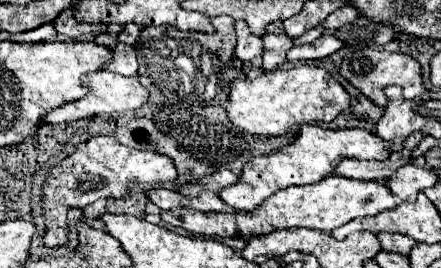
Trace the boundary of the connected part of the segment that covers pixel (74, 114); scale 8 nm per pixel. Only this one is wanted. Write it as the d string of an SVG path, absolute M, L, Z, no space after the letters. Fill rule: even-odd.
M100 70L100 72L90 72L88 76L84 76L82 82L90 88L90 94L48 112L44 116L44 122L48 122L48 124L76 122L76 120L82 120L82 118L92 118L96 114L116 114L116 112L138 110L148 100L148 90L138 82L136 76L120 76L120 74L114 74L114 72L108 72L108 70Z

